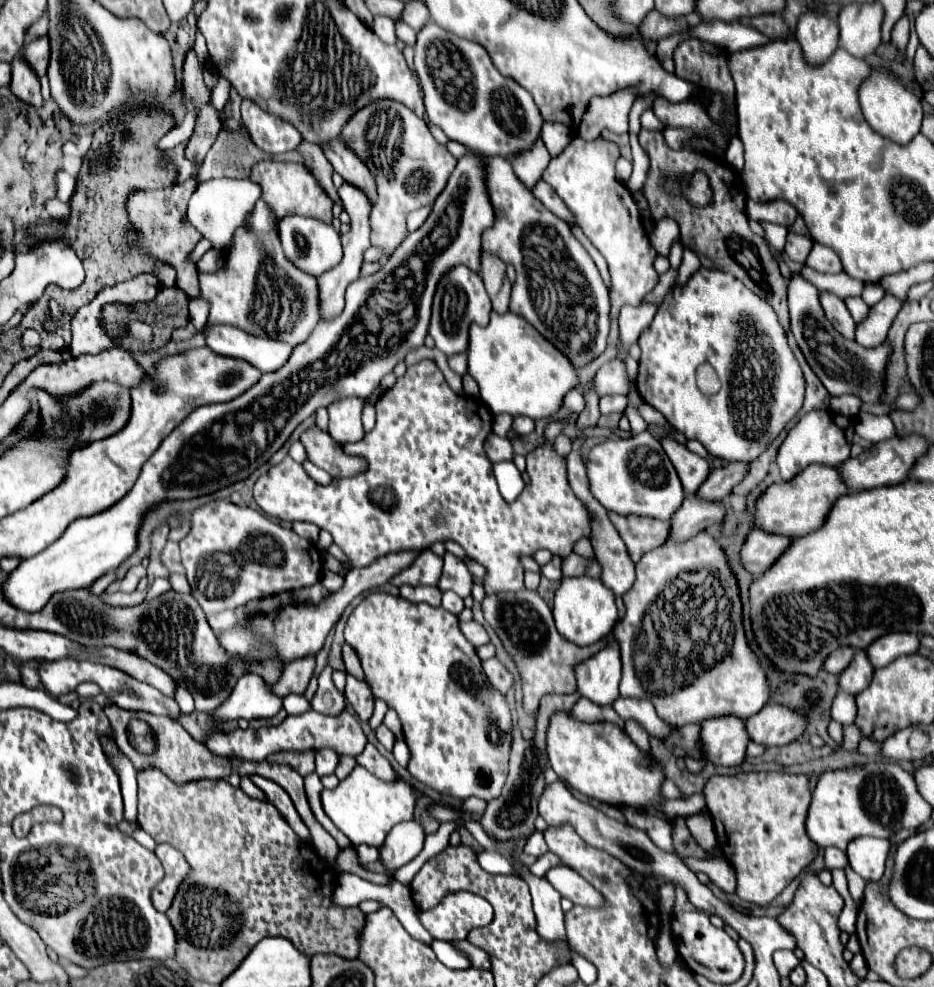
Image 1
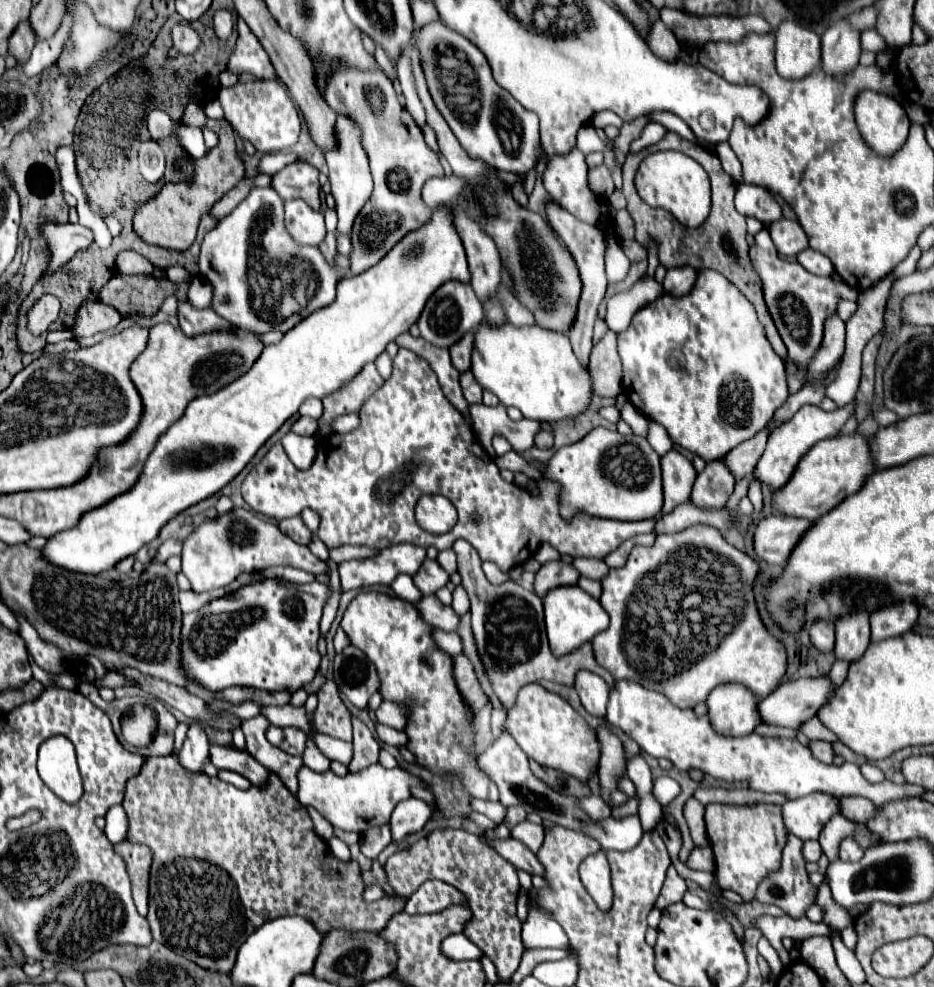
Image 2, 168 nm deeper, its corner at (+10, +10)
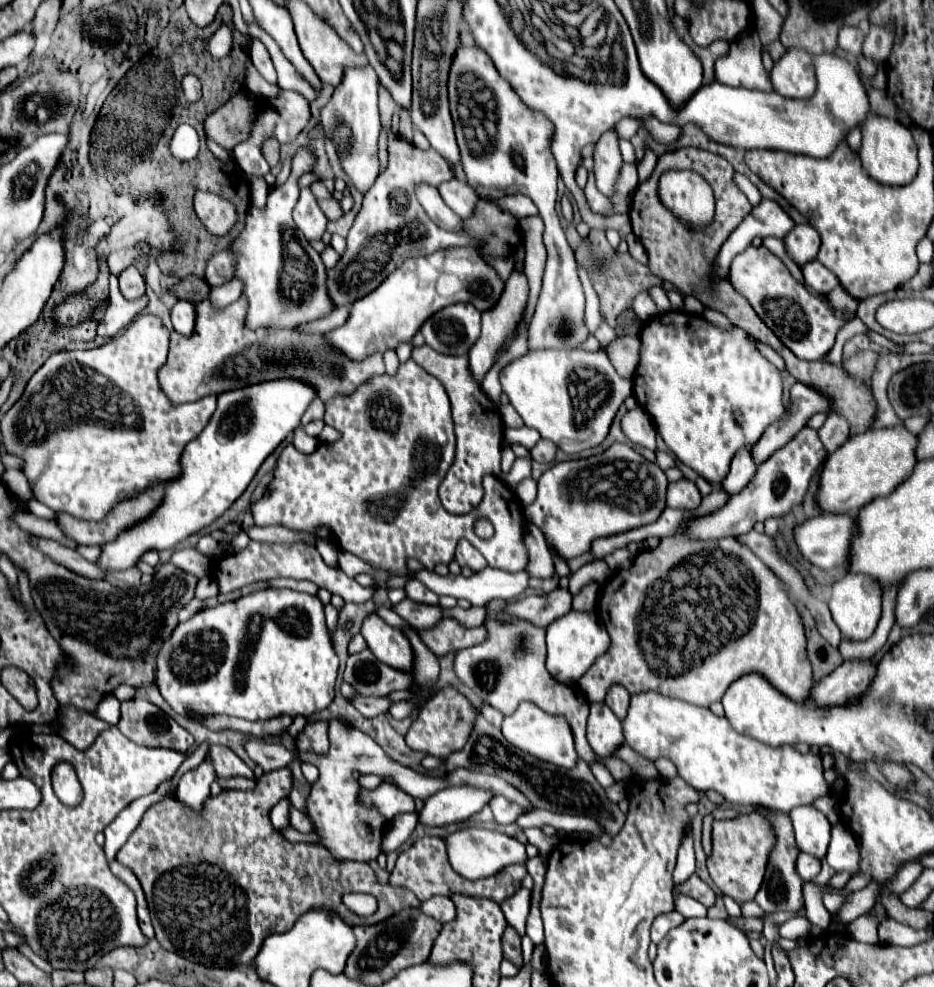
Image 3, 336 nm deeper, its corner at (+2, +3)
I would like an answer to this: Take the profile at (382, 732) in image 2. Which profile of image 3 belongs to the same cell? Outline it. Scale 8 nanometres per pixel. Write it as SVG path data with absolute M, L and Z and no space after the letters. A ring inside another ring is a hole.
M444 687L438 693L434 693L420 709L418 717L410 725L406 733L406 745L414 751L422 751L428 755L434 755L438 759L448 757L450 753L462 749L468 741L468 737L474 731L474 723L478 717L478 707L474 707L458 689L454 687Z

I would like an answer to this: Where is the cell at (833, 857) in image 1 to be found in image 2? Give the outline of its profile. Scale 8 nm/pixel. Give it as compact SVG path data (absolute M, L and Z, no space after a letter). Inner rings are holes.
M816 840L804 842L804 846L802 846L802 856L804 856L806 862L818 862L820 854L822 854L822 848L820 848L820 844L818 844Z

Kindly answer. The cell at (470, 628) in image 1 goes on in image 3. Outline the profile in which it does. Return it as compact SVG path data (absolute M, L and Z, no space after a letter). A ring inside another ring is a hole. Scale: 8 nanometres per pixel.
M404 599L392 609L416 629L432 629L444 619L444 611L440 605L422 605L410 599Z

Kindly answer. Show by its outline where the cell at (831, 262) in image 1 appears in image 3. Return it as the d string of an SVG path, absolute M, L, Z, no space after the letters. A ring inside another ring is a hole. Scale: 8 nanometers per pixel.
M810 261L802 267L802 275L804 275L804 281L806 285L810 285L816 293L828 293L832 291L834 287L840 285L840 281L836 279L836 275L832 271L828 271L820 261Z

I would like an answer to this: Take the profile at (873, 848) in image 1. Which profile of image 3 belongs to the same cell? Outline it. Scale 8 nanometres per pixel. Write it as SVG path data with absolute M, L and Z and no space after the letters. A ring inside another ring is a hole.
M844 825L832 827L832 841L828 847L826 861L838 873L840 871L854 873L860 869L860 847L854 835Z

